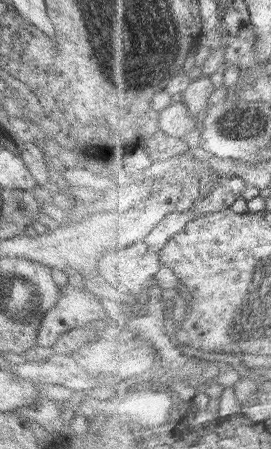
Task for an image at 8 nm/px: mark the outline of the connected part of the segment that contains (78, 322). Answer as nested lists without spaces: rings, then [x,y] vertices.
[[[63,285],[59,291],[57,303],[43,314],[36,331],[35,343],[40,349],[50,349],[61,333],[83,327],[105,315],[93,295],[71,285]]]

